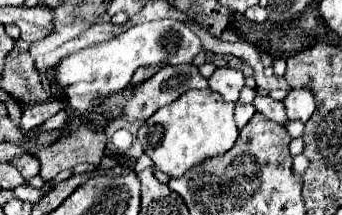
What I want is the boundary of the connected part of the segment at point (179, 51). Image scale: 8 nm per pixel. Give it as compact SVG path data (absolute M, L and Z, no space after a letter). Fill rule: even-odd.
M173 18L153 20L145 24L135 24L127 28L123 34L79 50L75 54L65 56L55 70L55 82L63 88L63 94L69 106L81 114L87 114L93 106L95 98L115 94L129 86L131 76L137 68L149 64L163 64L163 66L177 66L177 64L191 64L193 58L203 50L199 36L183 22Z

